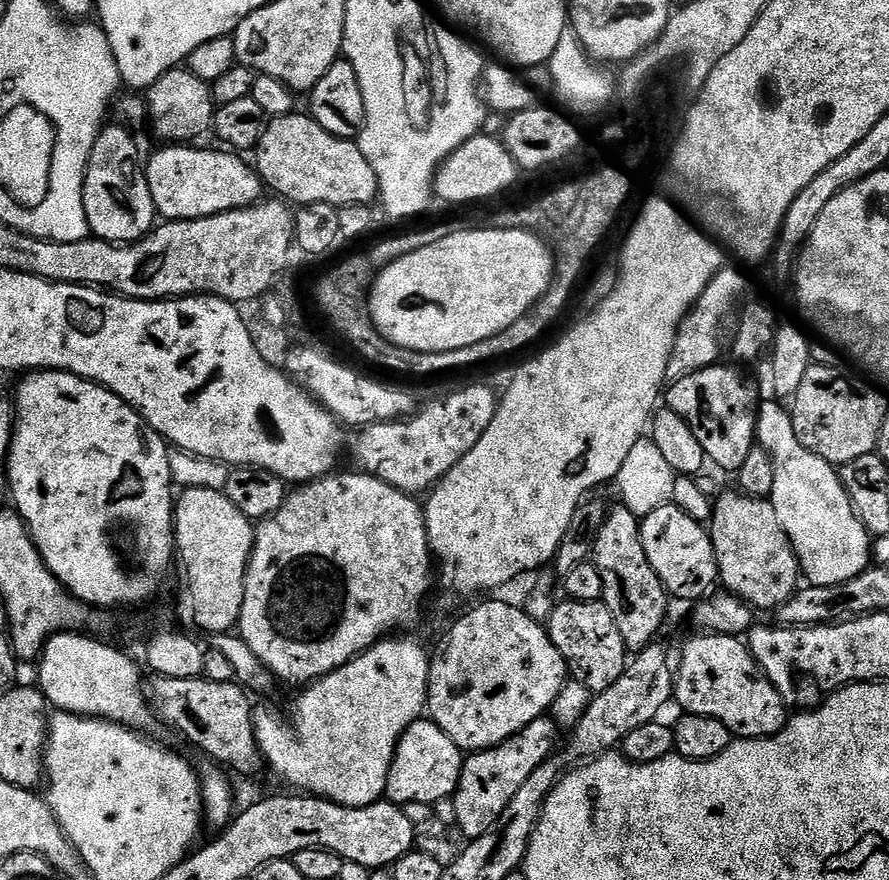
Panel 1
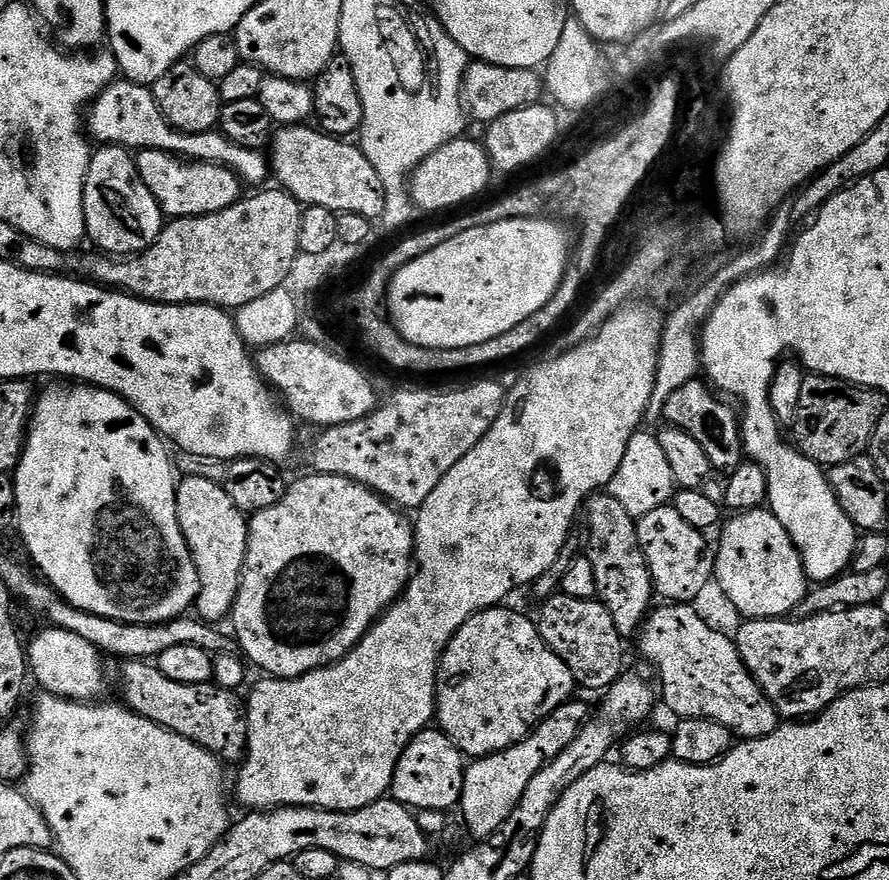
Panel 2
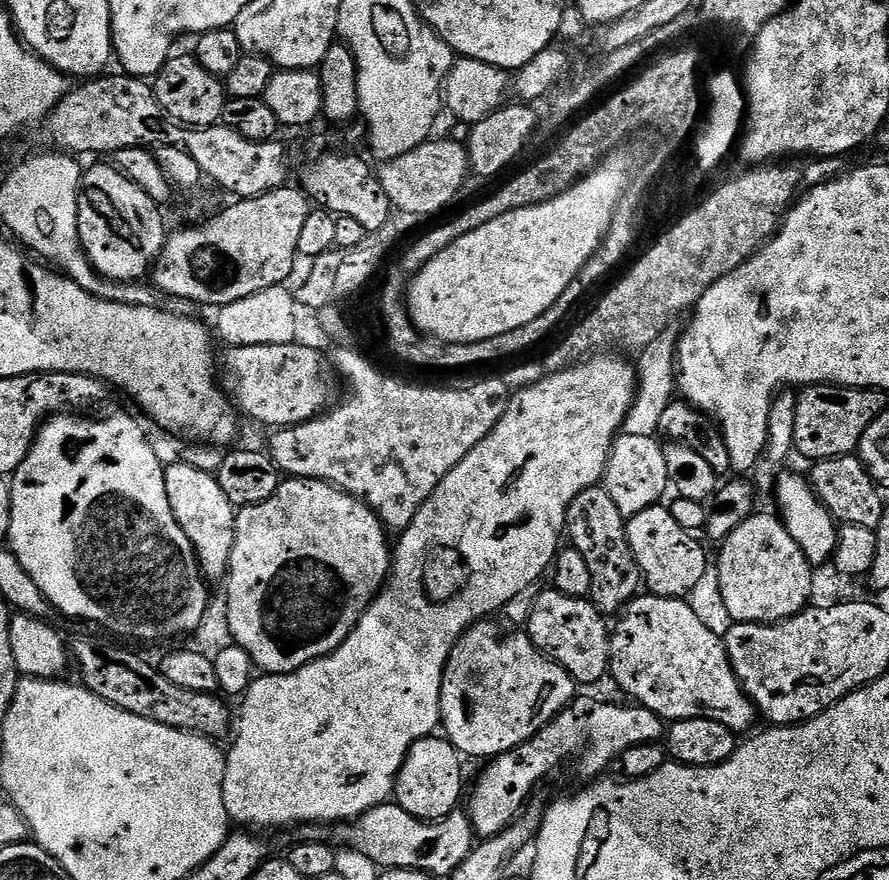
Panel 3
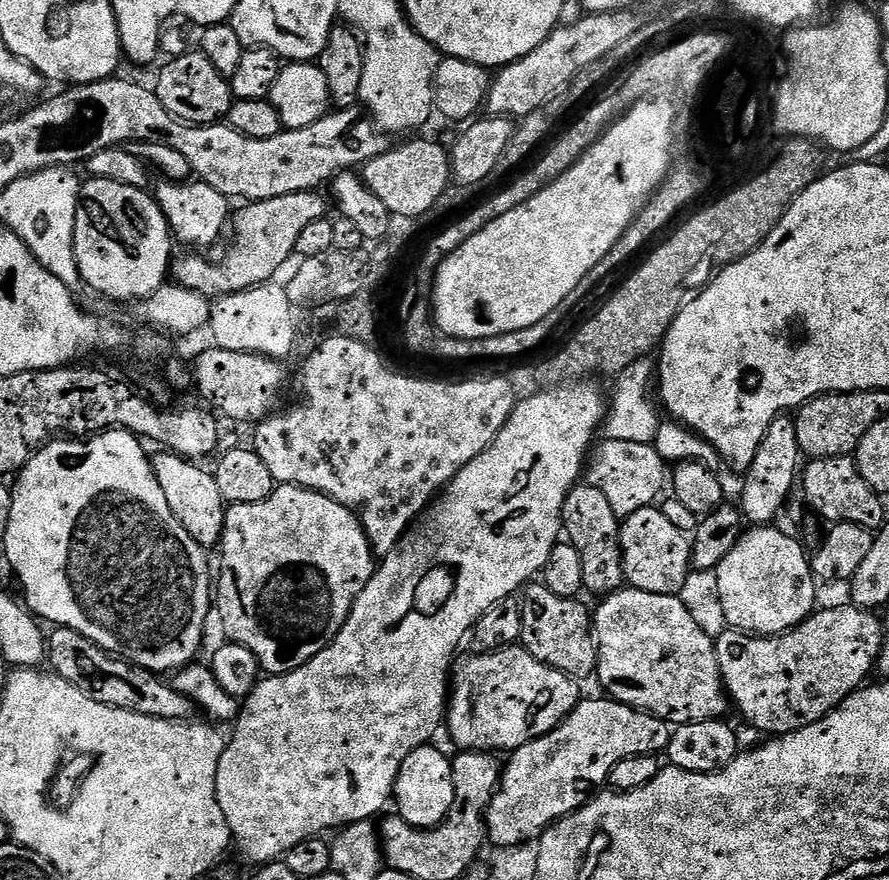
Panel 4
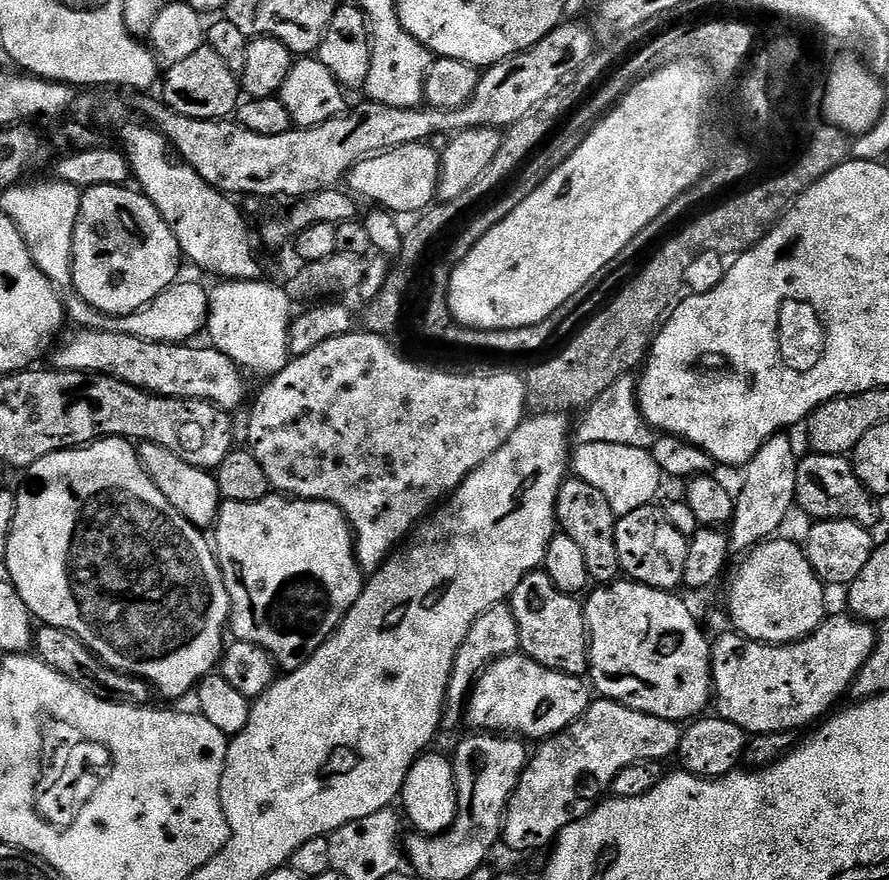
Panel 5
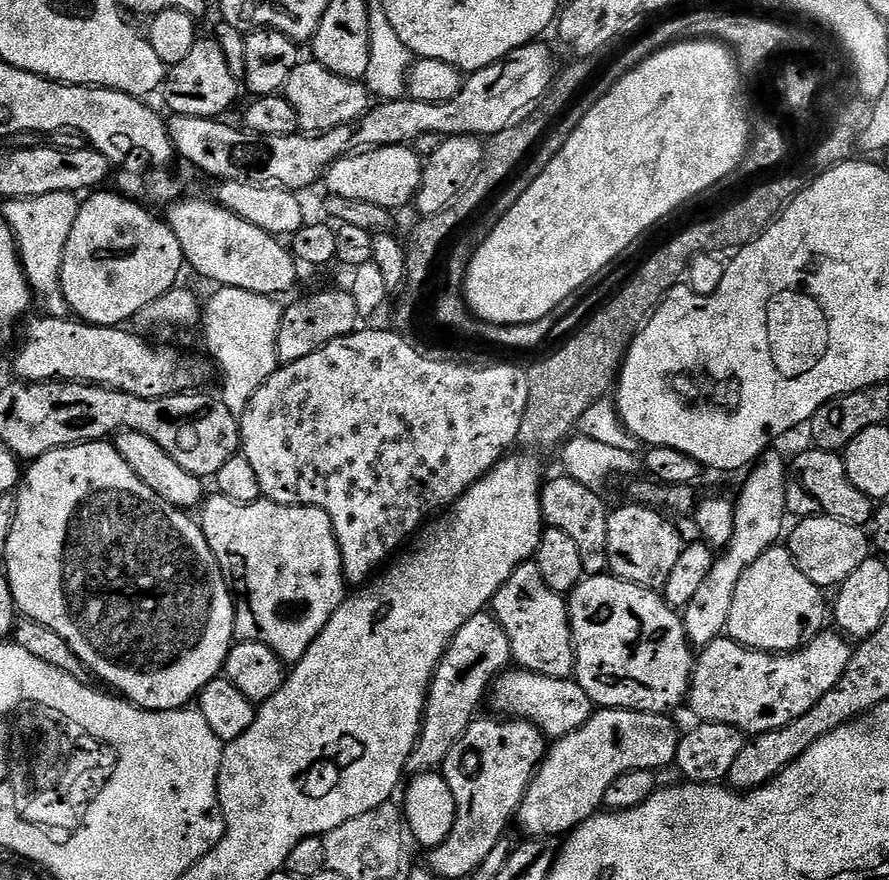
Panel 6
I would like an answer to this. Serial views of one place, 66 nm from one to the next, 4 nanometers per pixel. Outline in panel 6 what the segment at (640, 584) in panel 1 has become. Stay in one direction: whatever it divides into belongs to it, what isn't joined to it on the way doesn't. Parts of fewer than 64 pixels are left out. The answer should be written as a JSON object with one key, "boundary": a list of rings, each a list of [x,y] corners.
{"boundary":[[[565,474],[557,480],[549,479],[540,493],[540,505],[544,511],[544,522],[548,528],[562,530],[578,542],[582,554],[582,566],[588,576],[602,576],[608,572],[608,517],[610,507],[599,496],[595,487],[588,487]]]}

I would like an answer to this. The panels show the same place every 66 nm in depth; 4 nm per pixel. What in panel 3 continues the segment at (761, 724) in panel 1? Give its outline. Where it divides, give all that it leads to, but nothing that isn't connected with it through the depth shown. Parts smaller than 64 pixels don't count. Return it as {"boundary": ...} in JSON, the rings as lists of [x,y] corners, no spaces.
{"boundary":[[[640,594],[628,601],[626,607],[623,609],[621,618],[617,624],[614,624],[614,631],[611,633],[612,637],[612,662],[610,665],[611,679],[616,679],[616,684],[628,696],[633,696],[635,703],[642,708],[648,708],[654,714],[658,714],[661,720],[671,722],[673,720],[689,720],[690,718],[706,718],[714,722],[722,722],[722,726],[726,726],[734,733],[743,734],[743,732],[751,733],[758,721],[758,713],[756,705],[752,703],[752,699],[744,692],[744,687],[738,682],[738,678],[734,674],[734,670],[728,661],[728,655],[724,649],[724,641],[721,633],[718,631],[711,632],[710,629],[704,625],[704,620],[695,612],[694,609],[688,605],[689,601],[684,598],[673,598],[670,596],[653,596],[651,594]]]}

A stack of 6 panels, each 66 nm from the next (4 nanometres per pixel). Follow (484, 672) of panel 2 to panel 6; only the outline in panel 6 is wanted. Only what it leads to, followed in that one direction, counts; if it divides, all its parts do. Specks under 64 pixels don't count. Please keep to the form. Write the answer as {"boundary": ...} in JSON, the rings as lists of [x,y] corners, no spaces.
{"boundary":[[[508,670],[497,679],[490,689],[493,713],[508,718],[529,720],[537,724],[548,738],[559,738],[581,728],[592,717],[594,705],[575,679],[555,680],[537,672]]]}

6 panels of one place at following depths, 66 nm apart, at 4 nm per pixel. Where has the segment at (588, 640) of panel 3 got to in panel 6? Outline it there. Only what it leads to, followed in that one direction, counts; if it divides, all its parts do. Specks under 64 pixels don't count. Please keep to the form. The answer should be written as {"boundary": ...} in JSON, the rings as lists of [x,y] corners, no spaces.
{"boundary":[[[536,563],[520,564],[498,590],[490,608],[510,638],[513,661],[523,671],[537,672],[555,680],[567,680],[575,673],[576,648],[572,645],[568,601],[546,586]]]}

